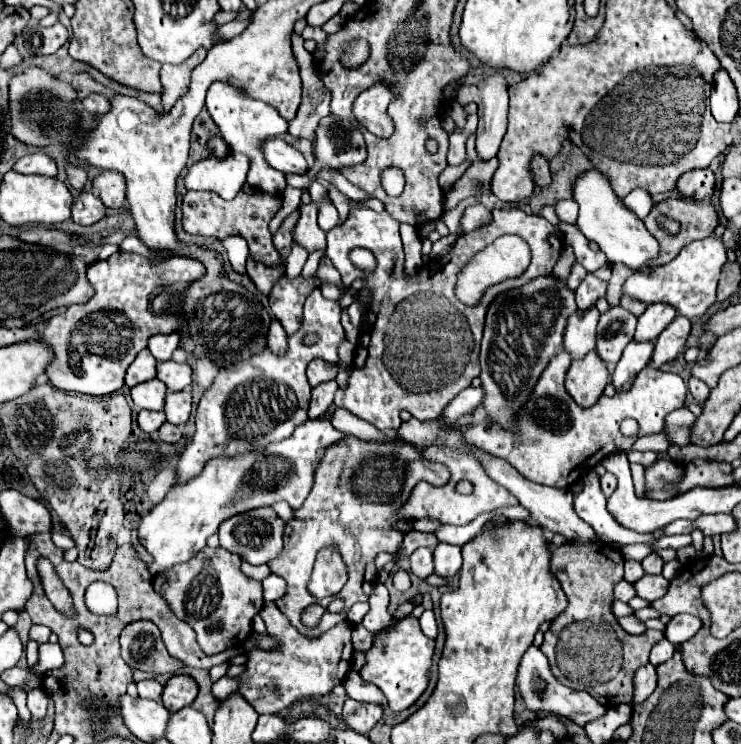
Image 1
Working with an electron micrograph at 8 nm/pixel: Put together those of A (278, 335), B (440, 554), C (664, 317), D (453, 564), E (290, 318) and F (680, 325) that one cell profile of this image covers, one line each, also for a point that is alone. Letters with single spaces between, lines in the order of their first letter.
A
B D
C
E
F

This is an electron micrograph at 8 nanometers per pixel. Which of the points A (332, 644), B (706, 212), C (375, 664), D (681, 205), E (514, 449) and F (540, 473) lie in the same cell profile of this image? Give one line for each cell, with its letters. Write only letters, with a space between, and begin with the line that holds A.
A
B D
C
E F

